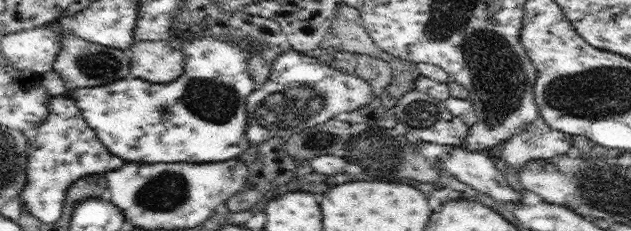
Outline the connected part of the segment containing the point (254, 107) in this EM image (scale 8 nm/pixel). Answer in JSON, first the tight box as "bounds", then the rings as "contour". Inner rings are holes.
{"bounds":[246,50,374,146],"contour":[[[295,50],[281,54],[270,71],[270,77],[257,90],[253,90],[246,101],[247,129],[246,138],[250,145],[257,146],[271,137],[289,139],[296,133],[302,132],[333,118],[339,113],[350,112],[367,105],[374,97],[368,81],[345,73],[339,69],[333,69],[331,65],[321,62],[318,58],[308,57],[304,52]]]}

